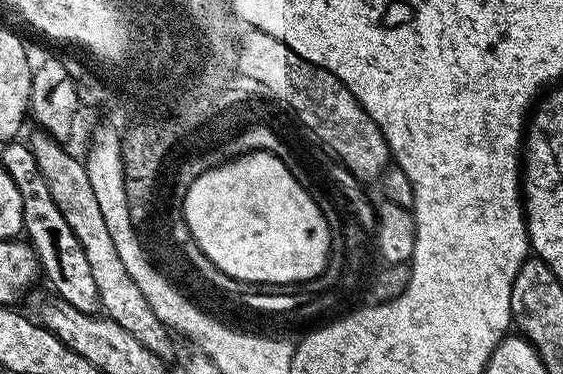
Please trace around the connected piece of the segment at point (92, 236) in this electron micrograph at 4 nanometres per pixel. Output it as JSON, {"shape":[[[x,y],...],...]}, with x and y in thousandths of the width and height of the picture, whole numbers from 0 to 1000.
{"shape":[[[69,348],[59,356],[57,366],[48,366],[46,382],[60,412],[60,433],[67,433],[67,455],[75,455],[75,476],[82,476],[82,500],[89,505],[110,583],[117,583],[124,615],[131,615],[131,636],[139,636],[139,647],[146,647],[146,668],[153,668],[160,725],[167,757],[174,765],[174,797],[183,842],[210,861],[210,872],[217,872],[217,882],[227,885],[234,901],[245,904],[245,914],[252,914],[259,936],[293,957],[304,955],[307,890],[281,856],[274,829],[261,816],[252,778],[245,775],[243,757],[226,733],[222,703],[215,698],[215,684],[210,682],[187,602],[187,586],[181,583],[172,524],[160,497],[151,430],[142,417],[126,417],[114,398],[115,388],[96,366]]]}

